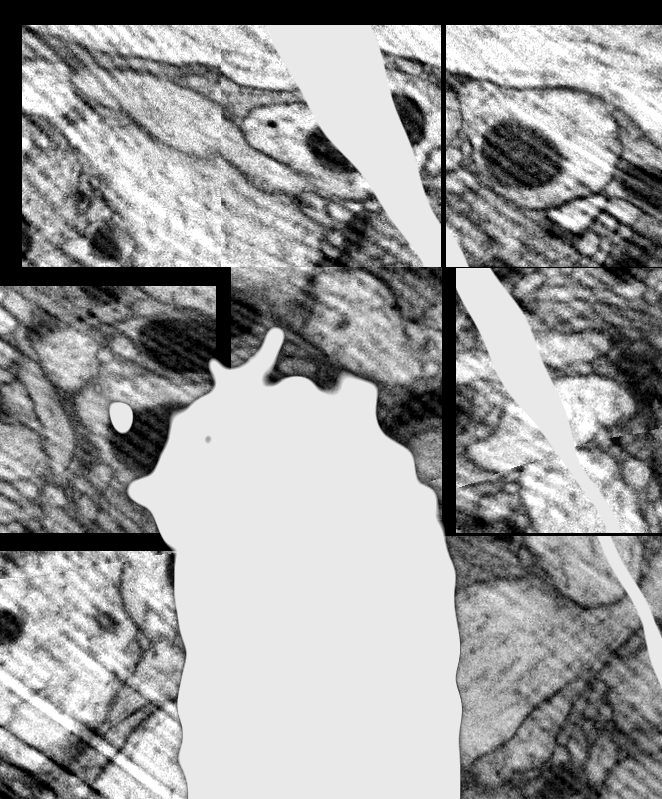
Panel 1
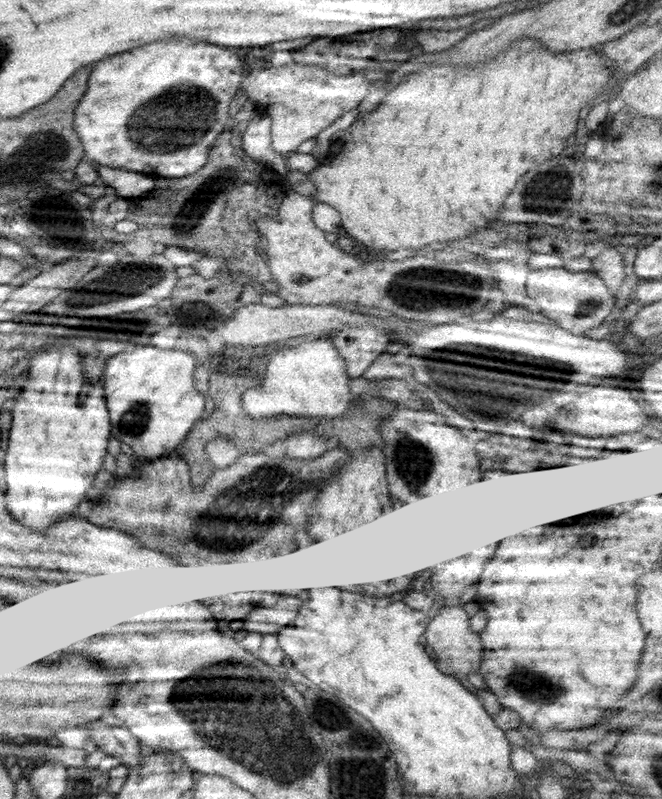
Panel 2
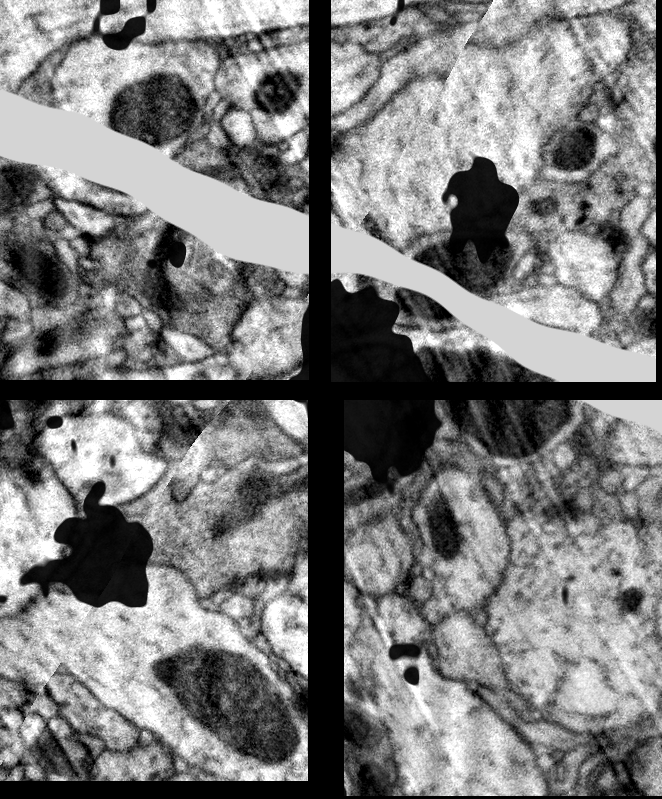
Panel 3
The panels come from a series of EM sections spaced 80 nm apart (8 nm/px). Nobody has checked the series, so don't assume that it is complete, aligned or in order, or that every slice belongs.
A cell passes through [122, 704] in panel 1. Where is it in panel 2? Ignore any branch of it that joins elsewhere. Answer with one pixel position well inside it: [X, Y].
[448, 634]

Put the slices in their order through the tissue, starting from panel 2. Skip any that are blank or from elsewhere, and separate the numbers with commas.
2, 3, 1

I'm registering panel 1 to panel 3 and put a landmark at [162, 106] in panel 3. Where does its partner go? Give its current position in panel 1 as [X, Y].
[511, 148]

